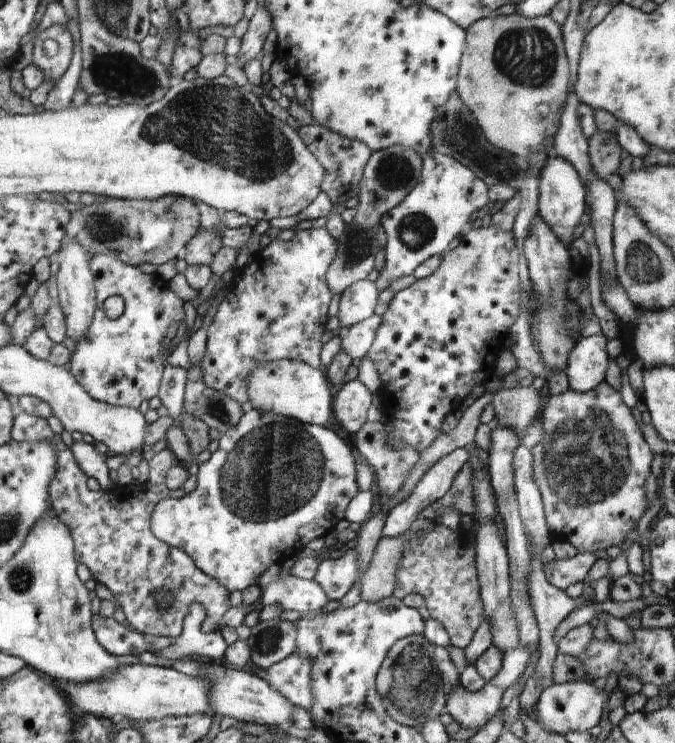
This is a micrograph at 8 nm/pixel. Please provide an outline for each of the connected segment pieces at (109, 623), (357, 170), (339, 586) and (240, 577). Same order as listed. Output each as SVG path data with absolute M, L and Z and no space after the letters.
M100 613L94 615L94 628L100 644L115 656L133 654L147 650L142 633L136 632L131 627L124 627L113 617L104 618Z
M302 125L296 131L307 150L324 166L326 175L321 184L321 193L328 195L334 206L343 206L346 200L356 197L364 167L373 153L371 148L362 141L343 137L320 125Z
M352 548L339 559L320 558L313 579L318 581L333 604L337 604L353 587L358 571L357 553Z
M246 407L238 424L220 437L218 449L211 454L208 461L199 466L196 489L179 499L164 498L154 507L152 531L158 540L165 541L171 547L183 549L189 553L197 567L202 569L206 576L214 577L214 580L230 589L230 592L243 591L245 588L257 584L258 577L262 576L272 564L289 563L298 558L298 554L306 548L306 544L311 540L324 538L329 532L335 530L336 524L345 518L345 510L356 494L358 494L358 484L356 484L356 470L354 470L352 452L330 428L320 425L310 426L310 424L290 417Z

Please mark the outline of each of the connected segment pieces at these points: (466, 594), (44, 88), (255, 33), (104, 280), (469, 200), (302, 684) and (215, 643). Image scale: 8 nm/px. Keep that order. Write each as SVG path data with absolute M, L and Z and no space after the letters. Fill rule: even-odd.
M442 523L429 529L416 531L405 544L395 572L396 582L393 596L405 600L410 593L418 593L423 598L432 619L442 623L446 629L452 646L464 650L472 640L476 629L480 626L483 616L483 602L479 594L479 582L477 569L472 559L466 558L460 544L458 532L450 529Z
M53 24L37 35L32 62L42 70L44 78L40 86L30 94L28 100L33 105L42 105L55 82L67 71L73 46L70 32L61 24Z
M260 1L254 16L249 20L247 31L241 38L240 50L236 54L239 58L236 66L243 69L262 52L264 40L266 40L266 36L272 29L270 13L263 6L263 2Z
M96 255L92 257L90 268L93 275L98 276L98 316L93 316L94 328L90 328L90 336L85 336L76 343L76 349L68 364L68 370L81 387L97 401L138 409L144 400L150 400L158 394L161 386L163 372L165 371L168 352L163 344L168 326L172 322L184 319L184 301L180 299L170 288L168 282L164 282L158 273L144 274L138 267L128 264L114 257ZM115 295L124 299L124 312L116 320L110 320L105 316L102 304L106 298Z
M428 151L424 154L423 158L422 184L418 184L416 188L413 188L405 196L405 199L382 216L380 221L380 225L382 225L387 234L387 244L383 248L385 252L385 265L375 281L379 292L388 289L389 284L394 279L400 279L406 276L406 274L412 275L414 268L420 266L426 258L430 258L434 254L442 254L448 248L448 244L470 222L472 212L476 212L476 210L480 210L482 206L488 204L488 186L472 170L466 168L461 161L454 160L454 157L434 151Z
M294 652L267 668L267 683L293 706L308 710L313 703L310 678L311 664Z
M191 604L185 631L169 647L152 653L172 660L206 658L210 663L213 660L220 660L228 645L222 635L203 633L200 630L206 615L201 604Z

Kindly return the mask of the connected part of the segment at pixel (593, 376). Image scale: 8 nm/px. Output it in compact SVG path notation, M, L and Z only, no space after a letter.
M604 335L582 337L573 348L565 368L569 388L581 393L594 390L604 380L606 368L609 364Z

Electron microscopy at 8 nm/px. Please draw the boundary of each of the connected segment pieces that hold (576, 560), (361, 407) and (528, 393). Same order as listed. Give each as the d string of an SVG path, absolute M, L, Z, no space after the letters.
M577 553L570 559L555 559L543 565L543 571L550 584L565 591L570 584L583 582L589 576L589 572L596 560L598 559L594 553Z
M358 379L344 383L338 390L334 408L338 422L348 434L361 430L366 422L372 394Z
M530 385L496 391L493 393L491 405L495 408L493 425L513 428L521 436L525 428L539 418L543 401L538 390Z

